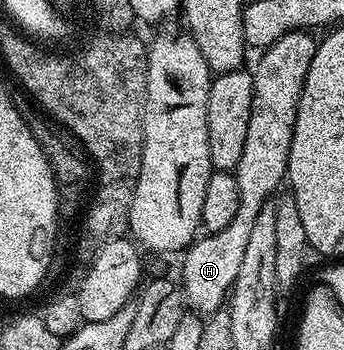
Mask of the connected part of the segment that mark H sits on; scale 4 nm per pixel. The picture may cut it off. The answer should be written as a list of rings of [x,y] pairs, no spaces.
[[[291,31],[286,33],[276,43],[261,50],[258,62],[252,66],[254,82],[252,83],[252,111],[248,115],[248,135],[244,138],[244,152],[240,154],[240,163],[232,172],[236,179],[236,187],[240,191],[240,207],[236,207],[236,216],[232,223],[218,233],[211,233],[205,239],[198,239],[185,250],[186,258],[182,261],[181,288],[185,300],[195,314],[209,315],[223,308],[228,294],[234,288],[234,280],[240,271],[240,262],[244,259],[244,251],[248,248],[248,239],[256,224],[256,215],[267,208],[270,196],[273,198],[279,192],[278,184],[285,182],[290,168],[290,148],[292,135],[296,127],[296,111],[300,107],[300,95],[304,91],[304,79],[308,79],[308,67],[312,67],[312,59],[318,50],[318,41],[310,31]]]

